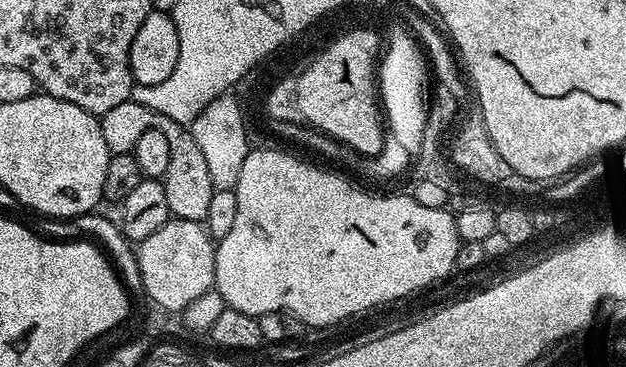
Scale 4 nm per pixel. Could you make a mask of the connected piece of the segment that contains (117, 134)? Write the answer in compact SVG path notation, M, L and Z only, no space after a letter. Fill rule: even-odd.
M133 99L121 102L113 109L108 109L107 113L99 118L99 123L104 143L108 146L111 155L131 154L136 143L150 127L156 127L160 133L164 134L164 137L168 138L172 154L172 159L168 161L168 173L162 180L170 214L177 219L205 222L209 202L212 201L212 193L216 188L211 179L204 153L201 152L200 145L197 144L194 135L185 124L176 122L163 114L157 115L154 110L140 105Z

